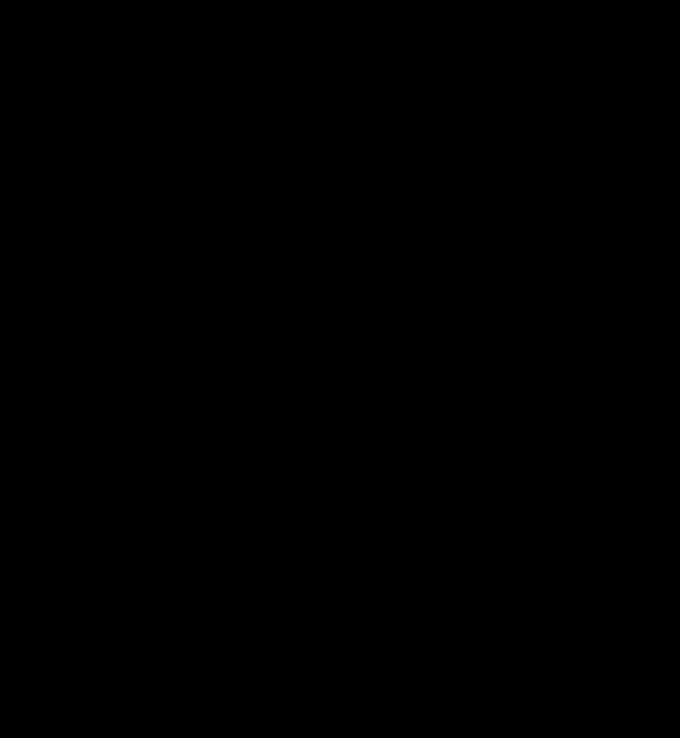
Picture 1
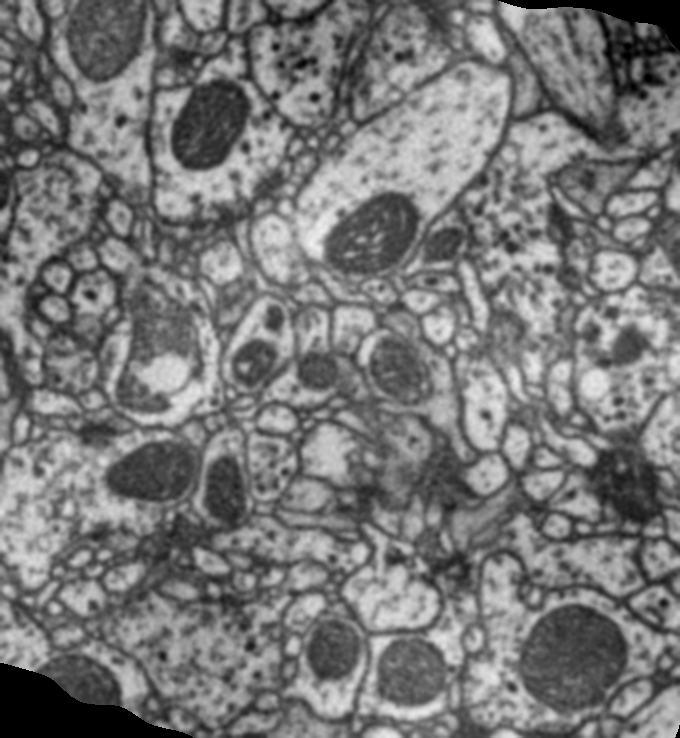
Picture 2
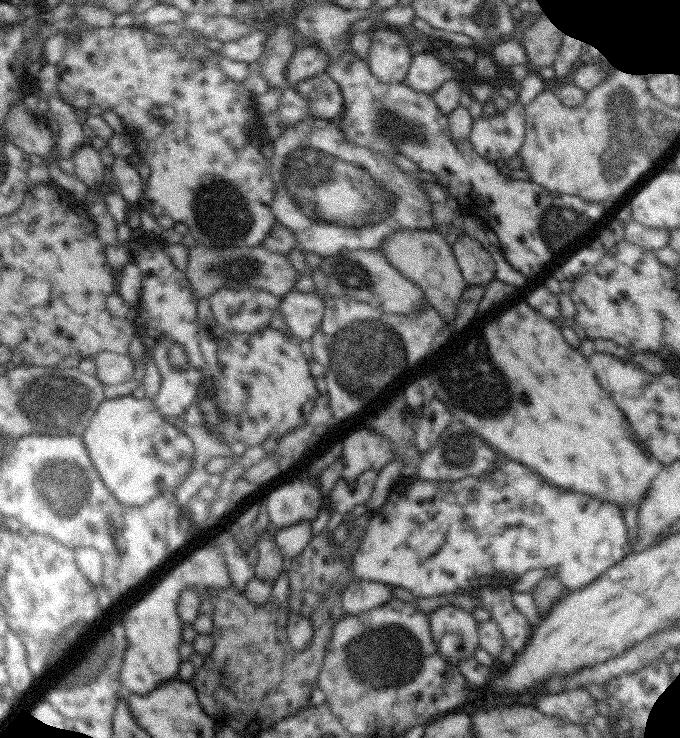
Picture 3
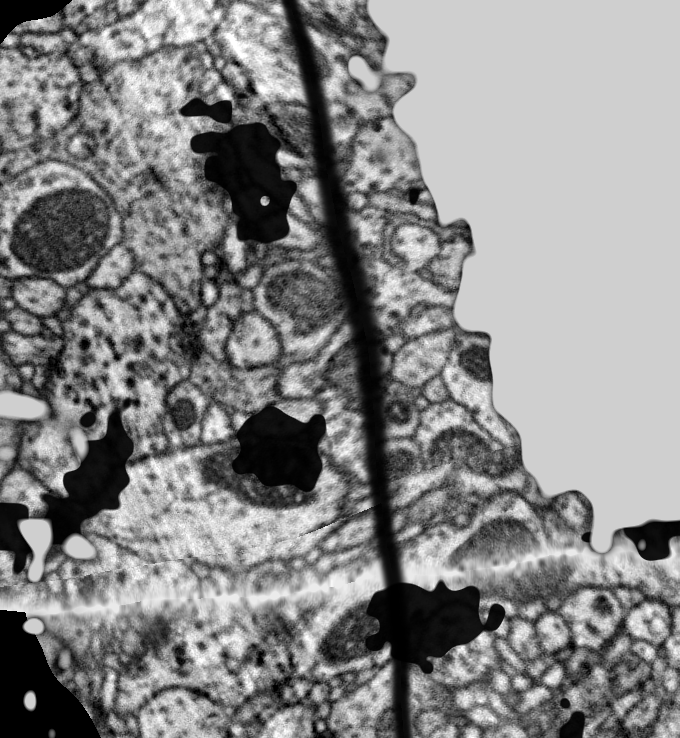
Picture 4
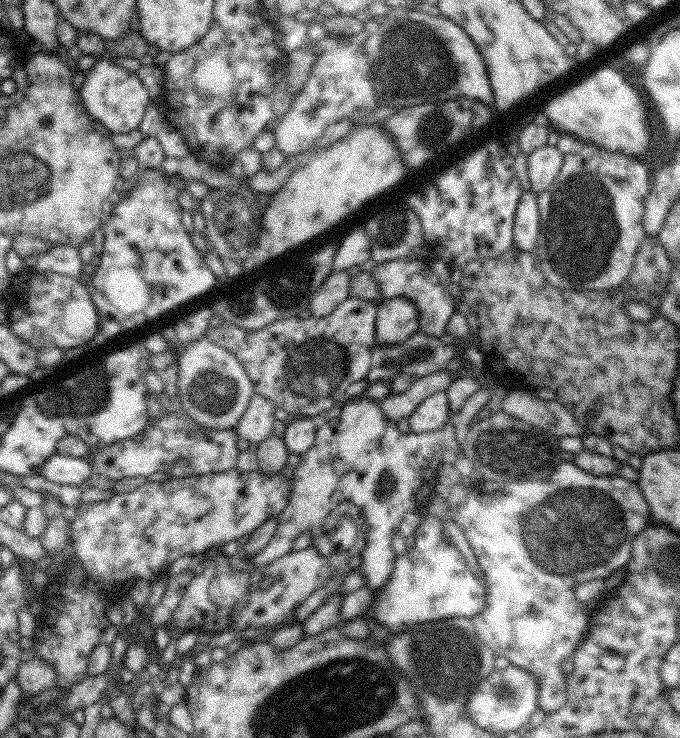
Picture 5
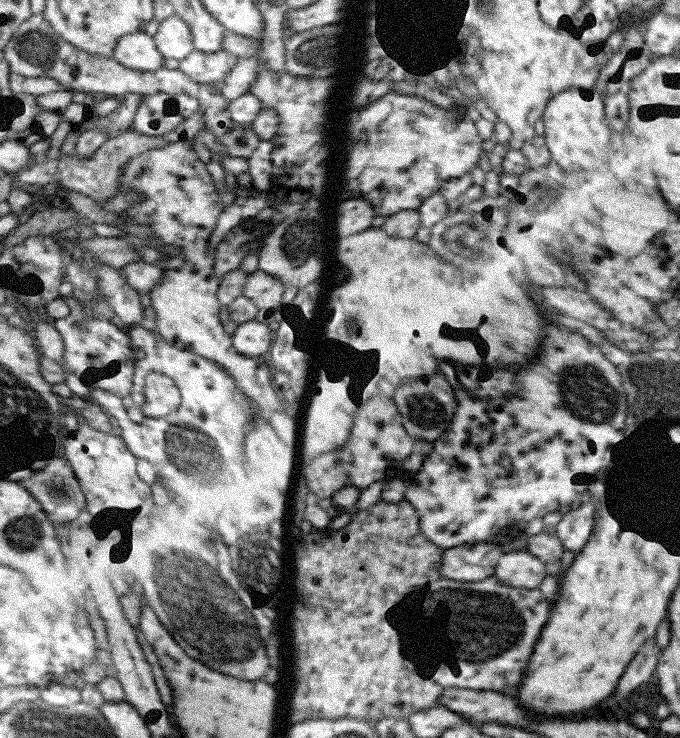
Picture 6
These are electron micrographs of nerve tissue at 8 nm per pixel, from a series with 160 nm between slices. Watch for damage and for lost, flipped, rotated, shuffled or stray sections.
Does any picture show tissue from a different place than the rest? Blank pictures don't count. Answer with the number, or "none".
none

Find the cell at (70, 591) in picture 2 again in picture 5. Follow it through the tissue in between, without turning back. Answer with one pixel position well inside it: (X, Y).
(47, 706)

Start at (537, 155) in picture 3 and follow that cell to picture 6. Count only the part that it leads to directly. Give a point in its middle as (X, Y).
(505, 48)

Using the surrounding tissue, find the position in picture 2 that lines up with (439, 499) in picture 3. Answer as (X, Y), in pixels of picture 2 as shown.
(480, 275)

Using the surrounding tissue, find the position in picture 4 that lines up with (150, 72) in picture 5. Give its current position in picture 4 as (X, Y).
(246, 722)

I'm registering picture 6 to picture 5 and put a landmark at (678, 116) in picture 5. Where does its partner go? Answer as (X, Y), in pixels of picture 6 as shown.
(602, 711)

